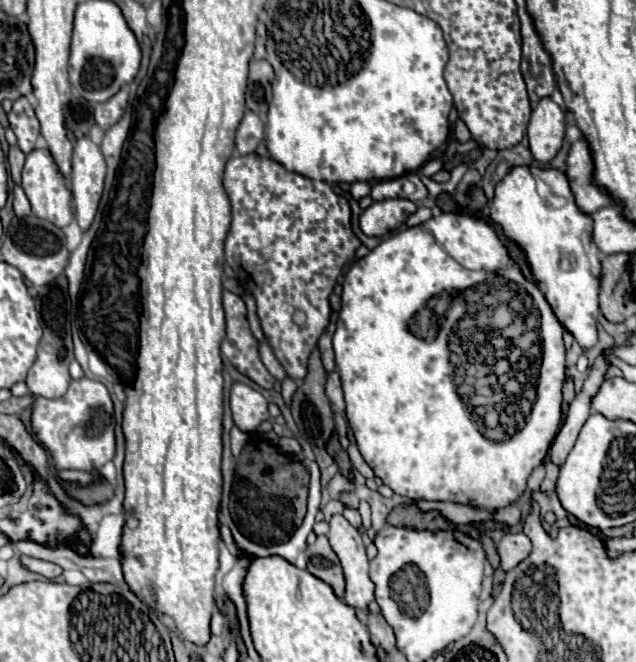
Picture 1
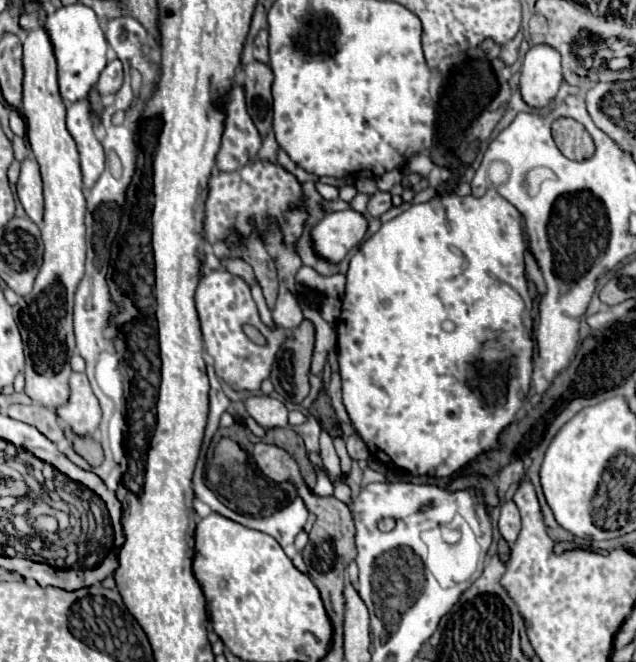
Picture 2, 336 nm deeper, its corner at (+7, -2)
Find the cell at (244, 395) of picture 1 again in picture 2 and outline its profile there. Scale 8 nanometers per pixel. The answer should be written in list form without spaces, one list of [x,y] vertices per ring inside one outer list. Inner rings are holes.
[[[249,396],[245,400],[247,414],[263,428],[285,428],[287,408],[271,396]]]

